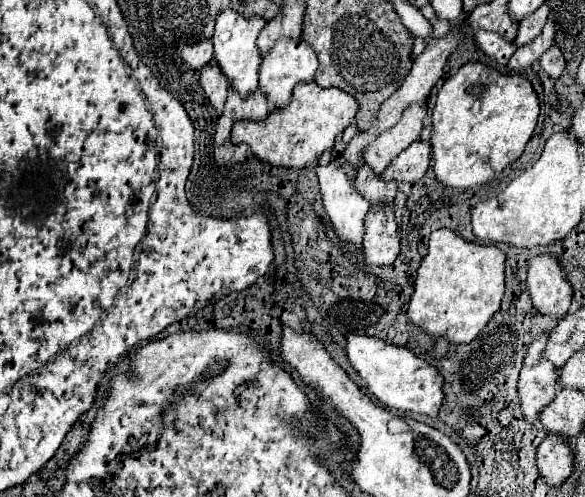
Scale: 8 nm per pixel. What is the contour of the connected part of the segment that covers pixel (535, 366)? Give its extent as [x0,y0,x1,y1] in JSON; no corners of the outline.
[518,333,560,423]

